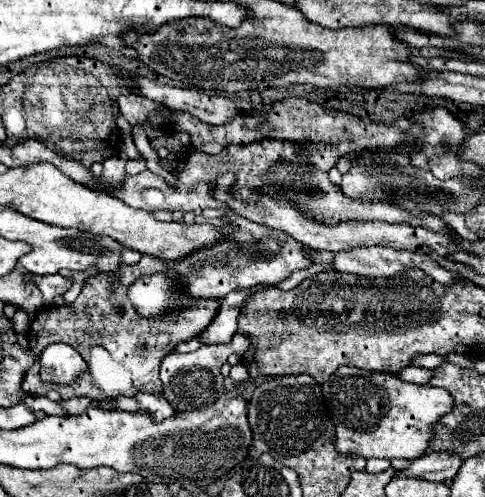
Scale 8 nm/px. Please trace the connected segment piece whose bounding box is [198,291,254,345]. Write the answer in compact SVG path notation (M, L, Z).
M246 291L246 293L230 293L222 299L220 309L216 313L216 317L210 321L210 325L198 335L198 341L202 345L212 345L212 343L230 343L234 333L236 333L236 319L240 313L240 307L244 303L244 299L248 295L252 295L254 291Z

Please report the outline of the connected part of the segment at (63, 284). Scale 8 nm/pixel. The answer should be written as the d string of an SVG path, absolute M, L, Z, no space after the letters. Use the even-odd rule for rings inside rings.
M28 275L42 291L42 297L44 297L44 305L50 305L54 301L54 297L58 295L64 295L70 287L72 287L72 277L62 277L62 275L46 275L46 277L40 277L40 275Z

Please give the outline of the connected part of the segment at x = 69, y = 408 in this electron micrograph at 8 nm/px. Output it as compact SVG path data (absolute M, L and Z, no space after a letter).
M80 397L80 399L68 399L68 401L60 401L58 403L68 415L82 415L86 409L90 409L90 407L100 407L100 403L98 401L90 401L88 397Z

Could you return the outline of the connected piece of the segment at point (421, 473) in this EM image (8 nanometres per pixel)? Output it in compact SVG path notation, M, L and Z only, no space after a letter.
M426 453L418 459L412 459L410 465L402 471L396 471L396 475L408 475L408 477L426 479L426 481L446 481L456 475L460 465L462 465L462 459L456 459L456 455Z

